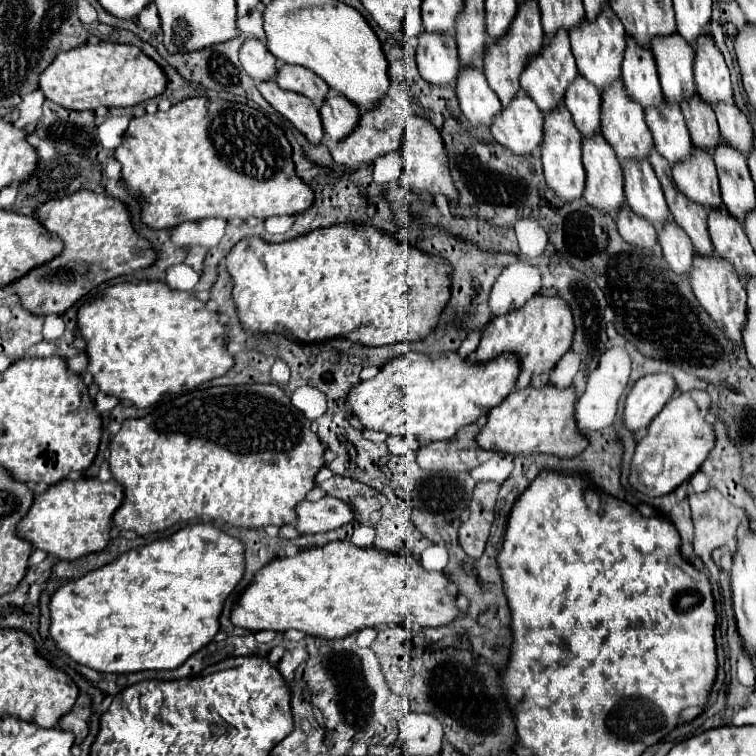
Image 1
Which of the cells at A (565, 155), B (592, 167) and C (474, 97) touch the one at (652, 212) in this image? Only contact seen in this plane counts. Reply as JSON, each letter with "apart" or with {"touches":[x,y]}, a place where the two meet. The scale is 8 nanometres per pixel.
{"A":"apart","B":{"touches":[623,180]},"C":"apart"}

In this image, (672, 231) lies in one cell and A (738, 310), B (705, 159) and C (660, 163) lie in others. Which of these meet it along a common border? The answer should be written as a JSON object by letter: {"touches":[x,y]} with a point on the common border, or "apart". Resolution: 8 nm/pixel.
{"A":{"touches":[691,265]},"B":"apart","C":{"touches":[685,232]}}

